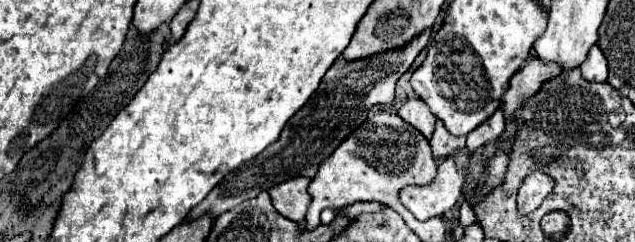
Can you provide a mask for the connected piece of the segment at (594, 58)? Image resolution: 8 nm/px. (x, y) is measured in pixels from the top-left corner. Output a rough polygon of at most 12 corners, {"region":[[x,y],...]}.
{"region":[[598,45],[590,49],[582,69],[586,81],[604,83],[608,77],[606,57]]}

